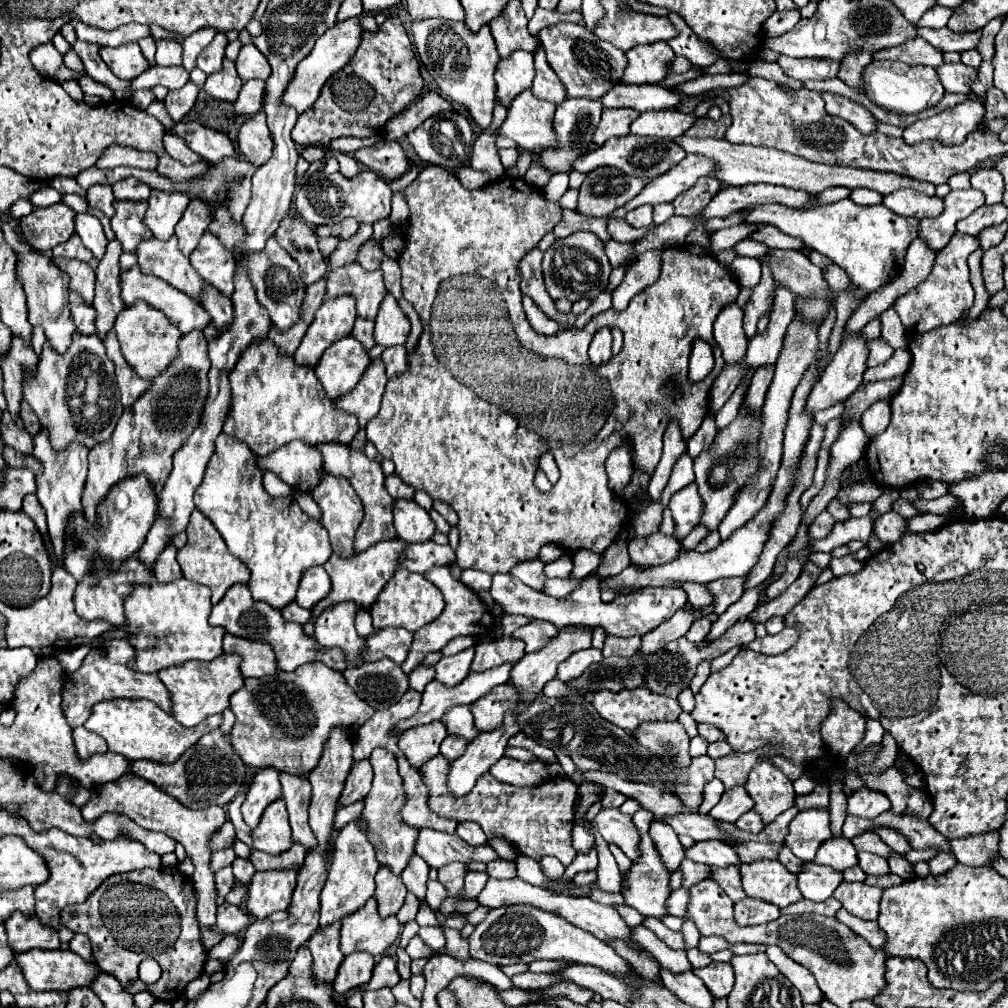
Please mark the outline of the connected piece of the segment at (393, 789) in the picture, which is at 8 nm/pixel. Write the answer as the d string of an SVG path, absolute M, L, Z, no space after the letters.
M376 748L370 756L370 764L374 770L374 782L372 782L372 790L364 800L364 810L360 814L360 820L366 824L366 834L376 850L376 858L380 866L386 866L392 874L398 876L406 868L410 856L414 854L414 842L418 838L418 830L410 828L400 818L400 809L406 798L398 797L398 794L402 794L404 790L402 790L402 778L398 774L396 756L392 752L386 752L386 748Z

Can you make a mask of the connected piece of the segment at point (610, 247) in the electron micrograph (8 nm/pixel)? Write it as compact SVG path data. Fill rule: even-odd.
M616 240L604 242L604 250L606 250L606 256L608 256L612 268L616 268L618 264L624 264L630 258L630 248L632 248L632 244L622 244Z

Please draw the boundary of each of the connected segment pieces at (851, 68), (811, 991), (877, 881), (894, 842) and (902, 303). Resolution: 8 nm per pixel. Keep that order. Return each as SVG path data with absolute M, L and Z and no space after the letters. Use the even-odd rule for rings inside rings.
M866 51L853 52L840 62L838 78L857 91L864 92L863 71L873 61L873 53Z
M768 946L766 954L778 966L778 970L800 990L804 1004L820 1004L824 1000L824 994L818 988L816 978L810 974L808 968L800 966L792 958L788 958L778 946Z
M888 874L888 876L868 876L866 880L864 880L868 886L878 886L878 888L890 888L890 886L898 886L898 884L902 884L902 880L898 880L898 876L894 876L894 874Z
M880 828L878 830L878 836L894 850L894 852L898 852L898 854L906 854L906 852L910 852L910 844L906 844L906 838L904 836L898 836L896 832L888 832L886 828Z
M956 232L952 236L950 244L938 252L938 258L936 258L936 264L934 264L930 276L918 288L914 288L910 294L904 294L894 302L894 310L898 312L906 330L910 330L910 332L918 330L918 334L924 334L932 328L940 328L940 326L962 320L962 316L974 304L974 290L968 280L968 262L966 260L976 248L978 248L978 240L974 236Z

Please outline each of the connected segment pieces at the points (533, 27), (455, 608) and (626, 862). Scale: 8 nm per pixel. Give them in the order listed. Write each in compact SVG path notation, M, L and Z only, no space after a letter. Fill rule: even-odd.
M536 8L536 14L532 16L532 20L528 22L528 30L538 36L538 32L546 26L552 26L552 24L558 24L558 22L582 22L582 16L580 14L560 14L556 10L542 10L542 8Z
M434 566L434 568L430 568L426 572L426 578L444 594L446 608L444 608L444 612L432 624L420 628L414 634L412 648L408 652L408 658L402 664L404 670L414 670L422 662L422 658L426 654L442 650L456 636L478 636L478 638L484 638L484 636L492 634L492 630L494 630L494 616L490 616L490 610L484 606L484 602L478 598L478 594L474 590L470 590L468 586L464 586L460 580L456 580L452 576L450 566Z
M610 844L610 850L612 850L612 854L614 854L614 858L616 858L616 862L618 862L618 868L620 868L620 874L622 874L622 878L624 878L624 874L628 874L630 870L628 868L632 868L632 860L618 848L618 846L614 846L614 844Z

